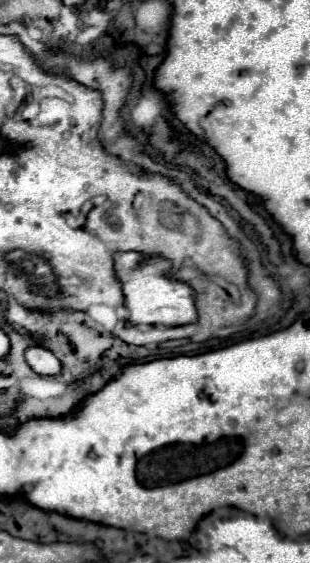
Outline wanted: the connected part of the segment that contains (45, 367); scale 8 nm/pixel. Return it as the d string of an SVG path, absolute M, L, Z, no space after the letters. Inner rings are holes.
M31 347L31 349L27 349L25 359L27 359L29 367L37 375L59 375L61 373L59 359L51 351L47 351L43 347Z

